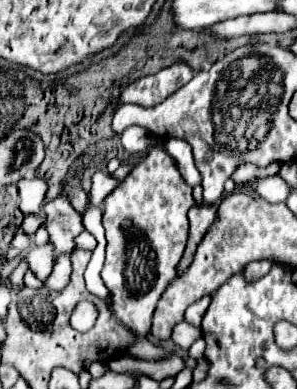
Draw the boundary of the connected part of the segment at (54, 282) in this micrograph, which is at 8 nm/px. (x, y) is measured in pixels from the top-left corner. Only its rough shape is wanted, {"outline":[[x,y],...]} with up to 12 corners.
{"outline":[[62,254],[45,285],[65,289],[71,277],[70,254]]}

